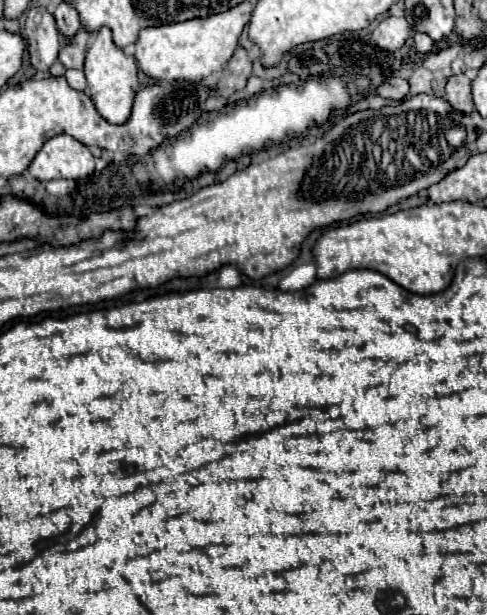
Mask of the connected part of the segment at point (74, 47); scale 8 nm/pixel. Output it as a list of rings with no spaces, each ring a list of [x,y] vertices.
[[[80,28],[78,38],[74,38],[74,42],[62,42],[58,60],[64,64],[64,68],[84,68],[84,54],[86,54],[88,38],[90,38],[90,32]]]

